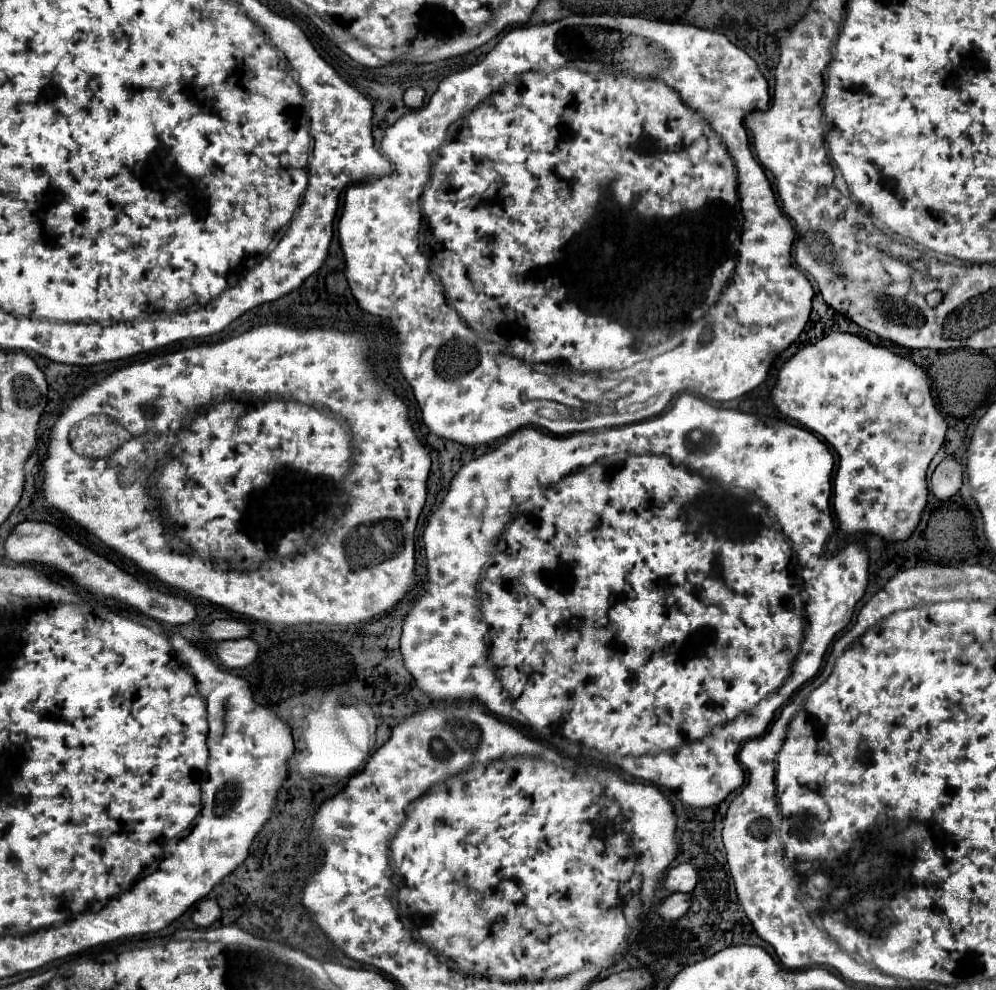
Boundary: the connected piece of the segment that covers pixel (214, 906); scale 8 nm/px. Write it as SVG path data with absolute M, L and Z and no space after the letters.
M204 899L196 905L196 911L192 913L192 921L198 927L210 927L220 917L220 907L214 899Z

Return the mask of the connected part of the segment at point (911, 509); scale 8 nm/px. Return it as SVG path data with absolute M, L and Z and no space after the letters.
M830 333L818 343L806 345L782 365L778 385L772 389L772 401L784 415L822 435L838 453L840 471L836 473L834 511L840 521L840 531L870 531L886 541L906 541L926 507L926 471L942 447L948 429L930 395L930 379L926 373L884 347L874 347L850 333Z

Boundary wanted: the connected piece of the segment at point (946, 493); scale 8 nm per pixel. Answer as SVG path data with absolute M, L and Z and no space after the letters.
M944 459L930 479L932 495L940 501L950 499L962 487L962 463L958 459Z

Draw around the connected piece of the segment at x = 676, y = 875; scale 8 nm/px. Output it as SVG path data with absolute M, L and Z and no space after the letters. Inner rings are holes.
M682 863L676 867L670 867L664 879L664 887L670 893L690 893L698 883L698 873L694 865Z

